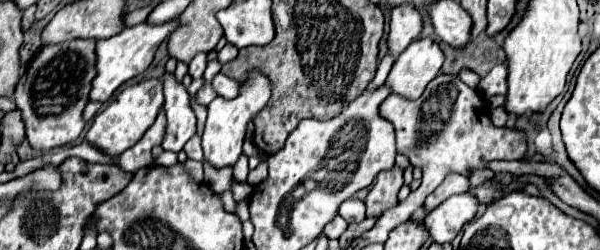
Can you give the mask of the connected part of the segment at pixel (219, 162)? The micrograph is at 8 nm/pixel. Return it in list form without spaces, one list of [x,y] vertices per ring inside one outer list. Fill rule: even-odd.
[[[251,69],[247,73],[247,79],[239,83],[239,95],[233,101],[223,99],[223,97],[215,97],[211,101],[211,105],[207,107],[209,115],[207,115],[207,123],[205,123],[205,131],[203,131],[203,153],[211,165],[215,165],[215,167],[235,165],[237,157],[241,155],[247,125],[269,103],[269,97],[271,97],[269,77],[265,77],[265,73],[261,73],[259,69]]]

